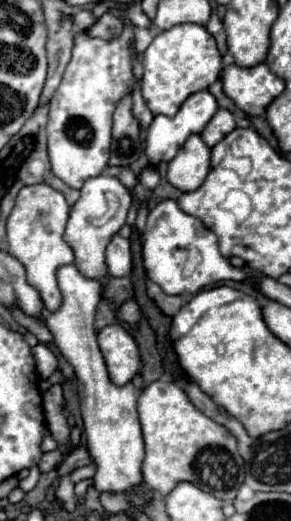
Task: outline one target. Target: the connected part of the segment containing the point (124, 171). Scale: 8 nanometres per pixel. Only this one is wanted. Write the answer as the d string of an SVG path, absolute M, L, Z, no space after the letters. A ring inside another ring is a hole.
M109 166L107 169L109 175L117 177L129 190L133 189L138 181L137 175L127 167Z

